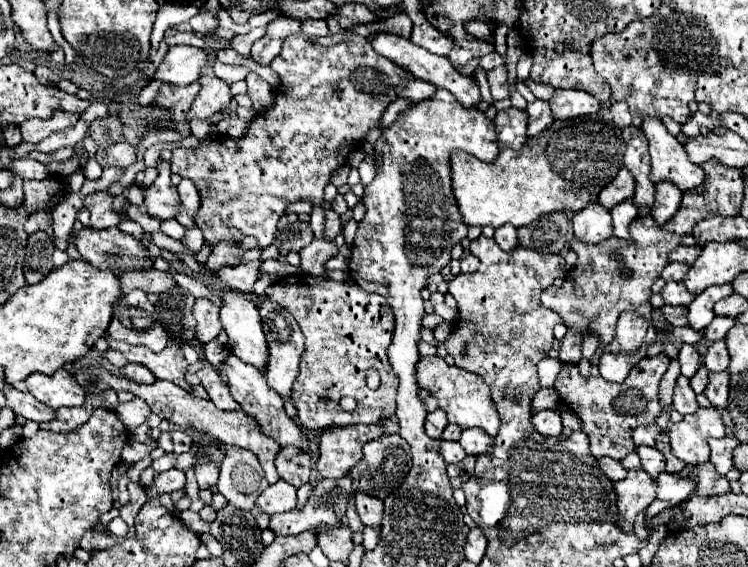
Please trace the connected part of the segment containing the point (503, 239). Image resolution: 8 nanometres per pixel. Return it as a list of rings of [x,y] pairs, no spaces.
[[[500,226],[500,230],[496,230],[494,240],[498,242],[500,248],[504,250],[512,250],[518,242],[516,242],[516,228],[514,226]]]

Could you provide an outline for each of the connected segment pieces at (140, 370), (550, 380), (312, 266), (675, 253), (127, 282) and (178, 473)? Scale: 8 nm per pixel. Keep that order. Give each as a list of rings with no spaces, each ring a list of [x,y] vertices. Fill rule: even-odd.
[[[126,364],[126,366],[124,366],[124,374],[126,374],[130,380],[138,382],[138,384],[152,384],[152,382],[156,380],[154,374],[152,374],[146,366],[142,366],[142,364]]]
[[[544,358],[544,360],[540,360],[540,366],[538,366],[540,388],[550,388],[554,384],[556,374],[560,372],[562,366],[564,366],[564,362],[560,362],[556,358]]]
[[[312,240],[312,244],[308,244],[304,250],[300,250],[302,256],[302,264],[304,264],[304,272],[306,274],[314,274],[314,276],[322,276],[324,274],[324,264],[338,256],[338,246],[334,242],[326,242],[326,240]]]
[[[678,246],[676,250],[672,250],[672,254],[668,254],[670,262],[682,262],[682,264],[692,264],[696,260],[696,256],[700,256],[700,246]]]
[[[150,270],[150,272],[118,272],[120,278],[120,290],[122,294],[132,292],[134,288],[144,290],[146,294],[150,292],[164,292],[170,290],[172,286],[176,286],[176,282],[172,280],[172,274],[160,272],[160,270]]]
[[[166,470],[166,472],[160,472],[154,476],[154,484],[152,486],[144,486],[144,492],[148,494],[148,498],[156,498],[160,494],[170,494],[174,490],[182,490],[184,488],[184,482],[186,482],[186,476],[182,470]]]

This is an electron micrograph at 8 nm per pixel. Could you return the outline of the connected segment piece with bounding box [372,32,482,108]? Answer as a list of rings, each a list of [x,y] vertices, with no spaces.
[[[384,32],[372,36],[372,48],[374,48],[380,56],[384,56],[384,58],[396,62],[400,68],[408,70],[414,78],[426,80],[426,82],[430,82],[430,84],[434,84],[434,86],[438,86],[438,88],[446,88],[448,92],[454,94],[454,98],[456,98],[464,108],[478,106],[478,102],[480,102],[482,96],[480,96],[480,88],[478,88],[476,80],[474,80],[472,76],[462,76],[458,70],[454,70],[454,66],[450,64],[448,58],[430,54],[428,50],[416,46],[414,42],[410,42],[410,40],[406,40],[406,38],[400,38],[400,36],[396,36],[396,34],[384,34]]]

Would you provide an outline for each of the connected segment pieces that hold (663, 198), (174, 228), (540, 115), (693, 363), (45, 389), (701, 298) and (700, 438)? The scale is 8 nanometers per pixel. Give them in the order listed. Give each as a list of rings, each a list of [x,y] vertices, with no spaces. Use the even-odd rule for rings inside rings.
[[[658,182],[656,184],[656,202],[650,208],[650,216],[658,226],[664,226],[672,214],[680,208],[682,192],[672,182]]]
[[[164,220],[162,222],[162,226],[160,226],[160,230],[166,234],[166,236],[170,236],[170,238],[176,238],[176,240],[180,240],[182,236],[184,236],[184,226],[182,224],[178,224],[176,220]]]
[[[536,100],[536,102],[528,104],[526,114],[528,114],[528,136],[536,136],[536,134],[544,132],[554,122],[554,118],[550,114],[550,106],[544,100]]]
[[[692,344],[682,346],[682,350],[678,354],[678,362],[682,366],[682,376],[686,376],[686,378],[692,378],[692,374],[696,374],[696,370],[702,366],[700,356]]]
[[[64,368],[56,370],[52,376],[32,374],[28,380],[28,390],[44,404],[56,408],[80,406],[84,402],[84,390]]]
[[[722,284],[722,286],[710,286],[708,290],[704,290],[702,294],[698,294],[692,304],[688,306],[688,326],[692,330],[702,330],[708,326],[708,322],[714,320],[714,312],[712,306],[722,300],[728,298],[732,294],[732,286],[730,284]]]
[[[698,408],[668,430],[674,456],[692,466],[708,462],[708,438],[722,438],[724,434],[722,414],[716,408]]]

